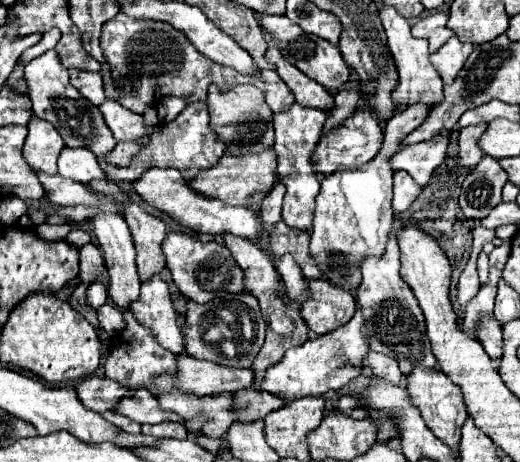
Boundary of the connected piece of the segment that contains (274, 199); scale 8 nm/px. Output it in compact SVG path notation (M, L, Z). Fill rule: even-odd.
M279 182L263 200L261 204L261 220L265 228L273 228L279 220L281 220L281 204L283 204L283 196L285 196L285 186Z

